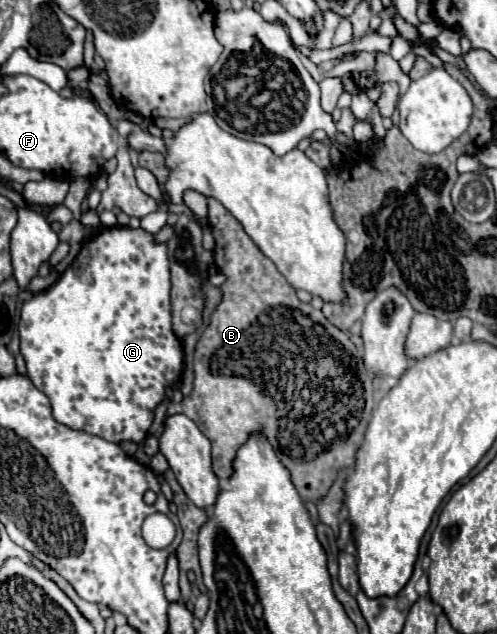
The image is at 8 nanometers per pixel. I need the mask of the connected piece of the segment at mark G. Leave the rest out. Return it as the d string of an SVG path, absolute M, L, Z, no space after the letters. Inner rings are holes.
M112 227L98 233L94 239L86 241L82 245L82 251L74 259L74 263L60 275L60 279L46 291L36 293L30 301L24 303L20 313L20 353L26 359L26 367L30 365L30 379L40 389L52 405L54 419L58 423L64 423L72 429L86 431L90 435L102 437L112 443L120 441L134 441L140 443L146 439L146 433L154 419L156 405L164 399L166 385L174 385L182 373L182 343L172 331L170 325L170 271L168 271L168 257L166 257L166 245L154 243L152 235L144 229L128 229L128 227Z

